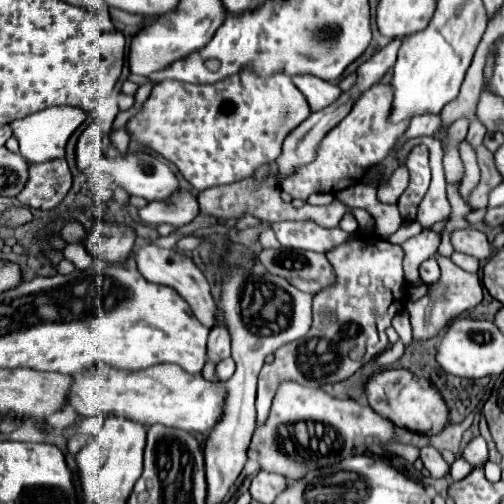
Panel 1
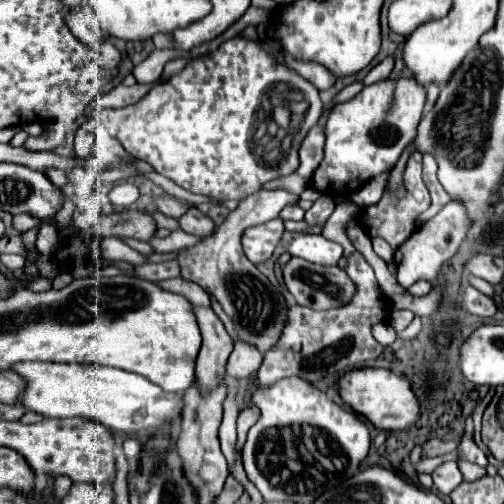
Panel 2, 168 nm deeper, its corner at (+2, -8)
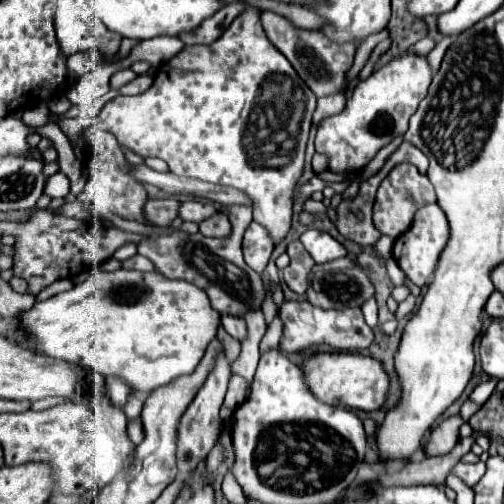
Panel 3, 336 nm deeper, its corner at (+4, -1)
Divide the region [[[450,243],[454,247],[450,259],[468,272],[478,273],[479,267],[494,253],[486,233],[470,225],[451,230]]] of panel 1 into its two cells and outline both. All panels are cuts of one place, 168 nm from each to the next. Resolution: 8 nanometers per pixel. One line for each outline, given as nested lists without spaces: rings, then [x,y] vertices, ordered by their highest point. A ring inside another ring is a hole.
[[[470,225],[467,228],[451,230],[450,243],[454,251],[474,256],[482,263],[491,258],[494,253],[486,233]]]
[[[454,251],[451,254],[450,259],[456,266],[460,266],[460,268],[467,270],[468,272],[478,273],[479,267],[483,264],[481,261],[474,258],[474,256],[458,251]]]

